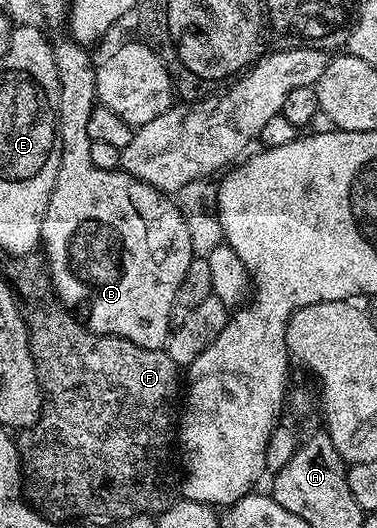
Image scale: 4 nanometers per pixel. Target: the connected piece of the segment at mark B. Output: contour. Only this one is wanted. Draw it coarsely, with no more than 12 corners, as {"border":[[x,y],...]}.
{"border":[[53,43],[53,292],[160,351],[194,257],[166,192],[92,160],[95,59]]}

